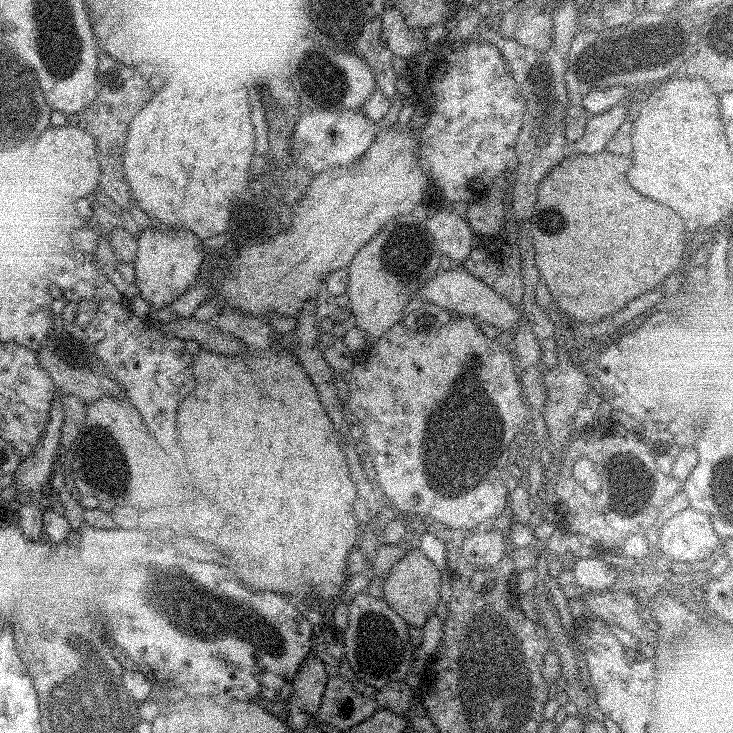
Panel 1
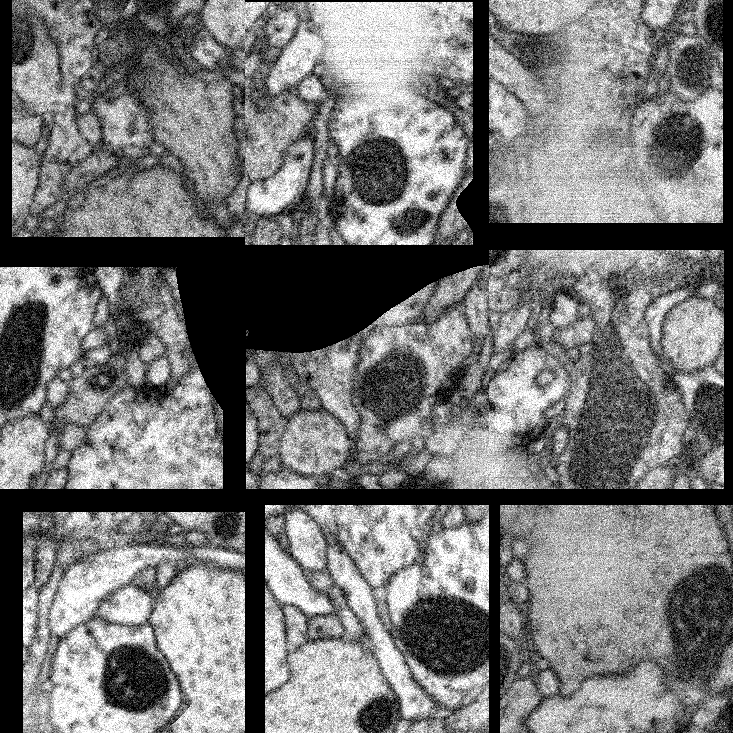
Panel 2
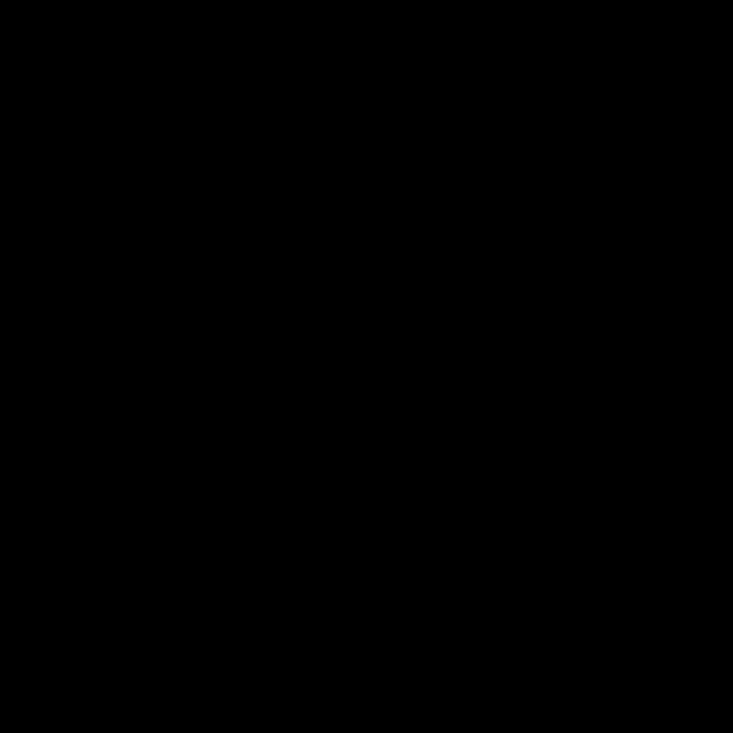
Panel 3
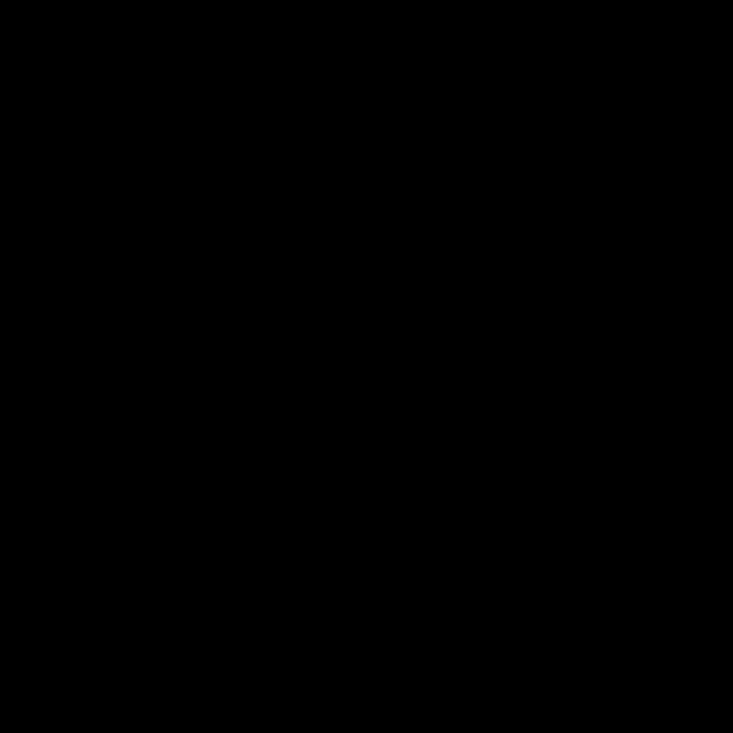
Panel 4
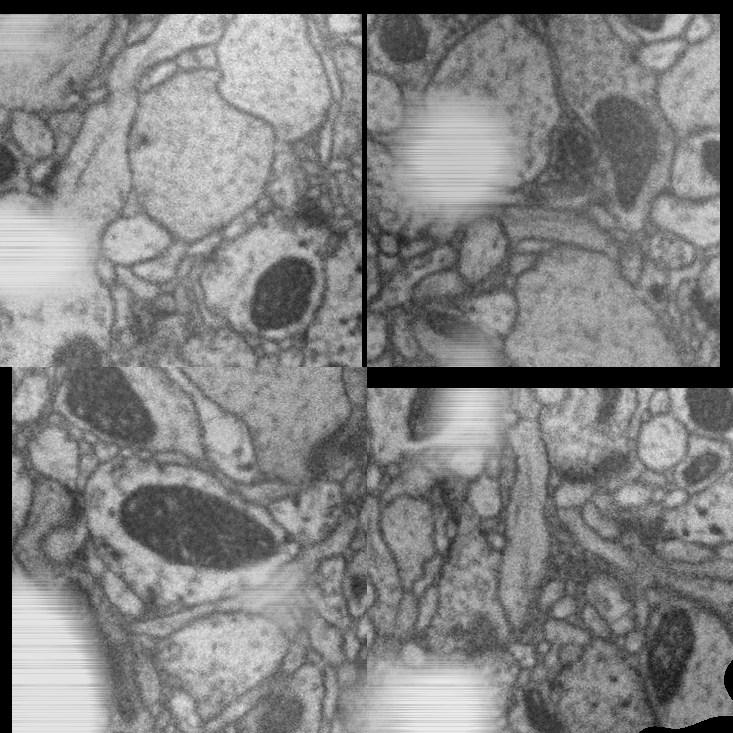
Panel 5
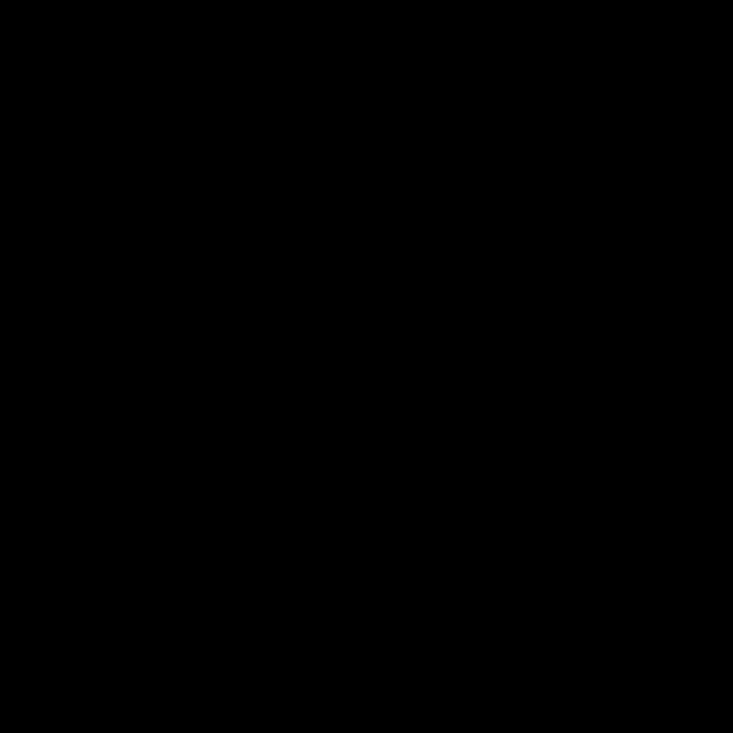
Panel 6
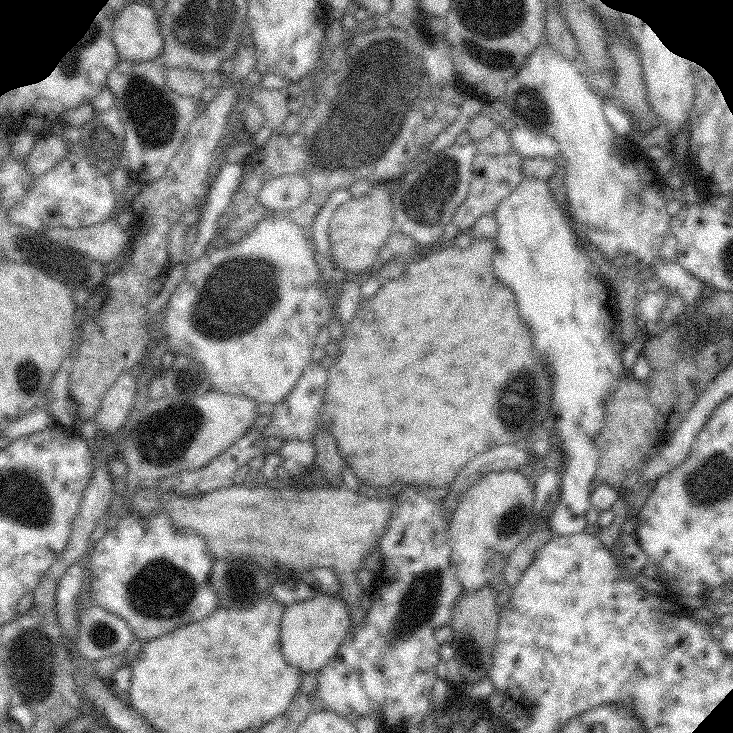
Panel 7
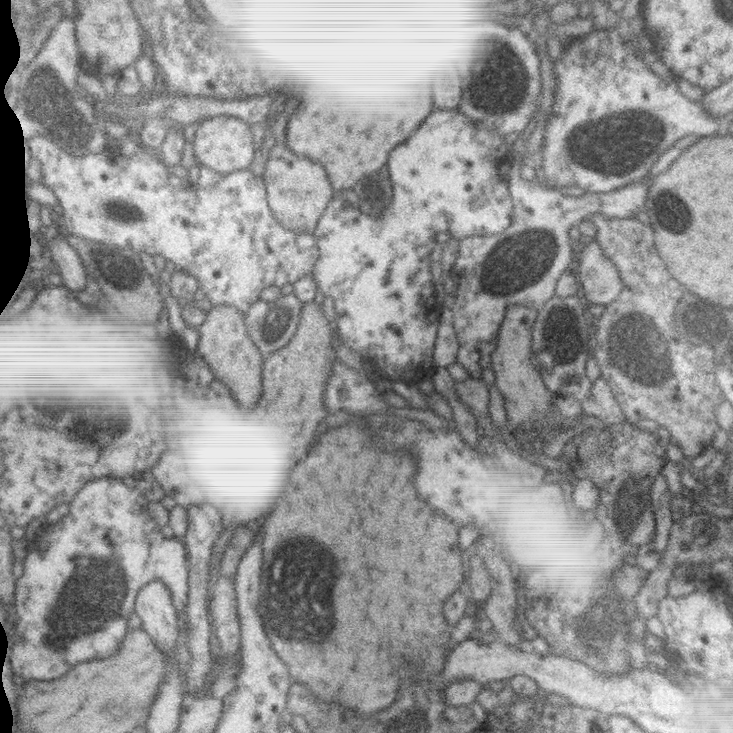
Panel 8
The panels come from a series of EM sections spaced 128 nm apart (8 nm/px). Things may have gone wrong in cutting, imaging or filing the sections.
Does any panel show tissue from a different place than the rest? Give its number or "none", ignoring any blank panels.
none

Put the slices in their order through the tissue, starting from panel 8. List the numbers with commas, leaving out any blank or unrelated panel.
8, 2, 7, 1, 5

